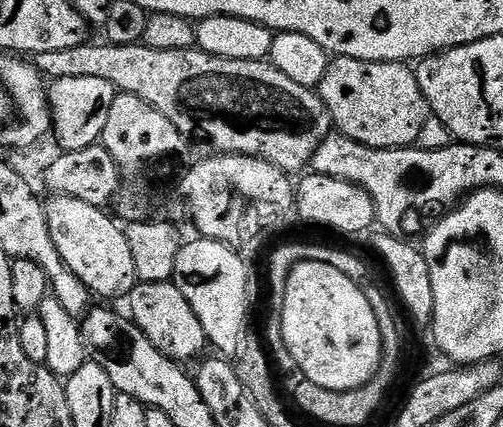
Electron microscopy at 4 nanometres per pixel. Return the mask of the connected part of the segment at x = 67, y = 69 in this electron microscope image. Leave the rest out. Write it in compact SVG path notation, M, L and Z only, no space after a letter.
M86 43L67 47L67 51L43 51L32 54L31 64L46 79L107 79L122 93L130 93L143 103L151 103L155 111L167 115L175 127L190 142L198 141L210 154L237 154L253 156L279 167L290 175L310 168L319 143L334 132L333 116L327 111L320 92L299 87L295 79L287 79L268 60L226 61L216 52L203 53L194 47L187 51L155 51L144 43L139 45L111 45Z

